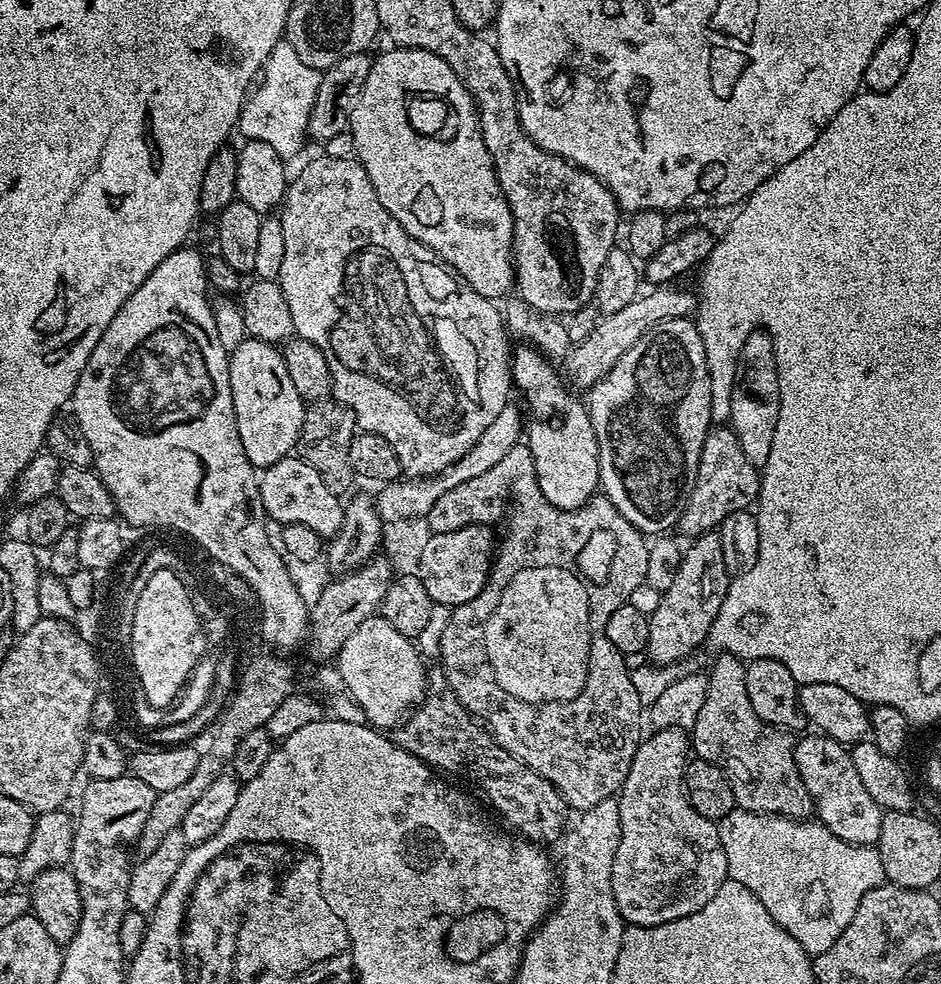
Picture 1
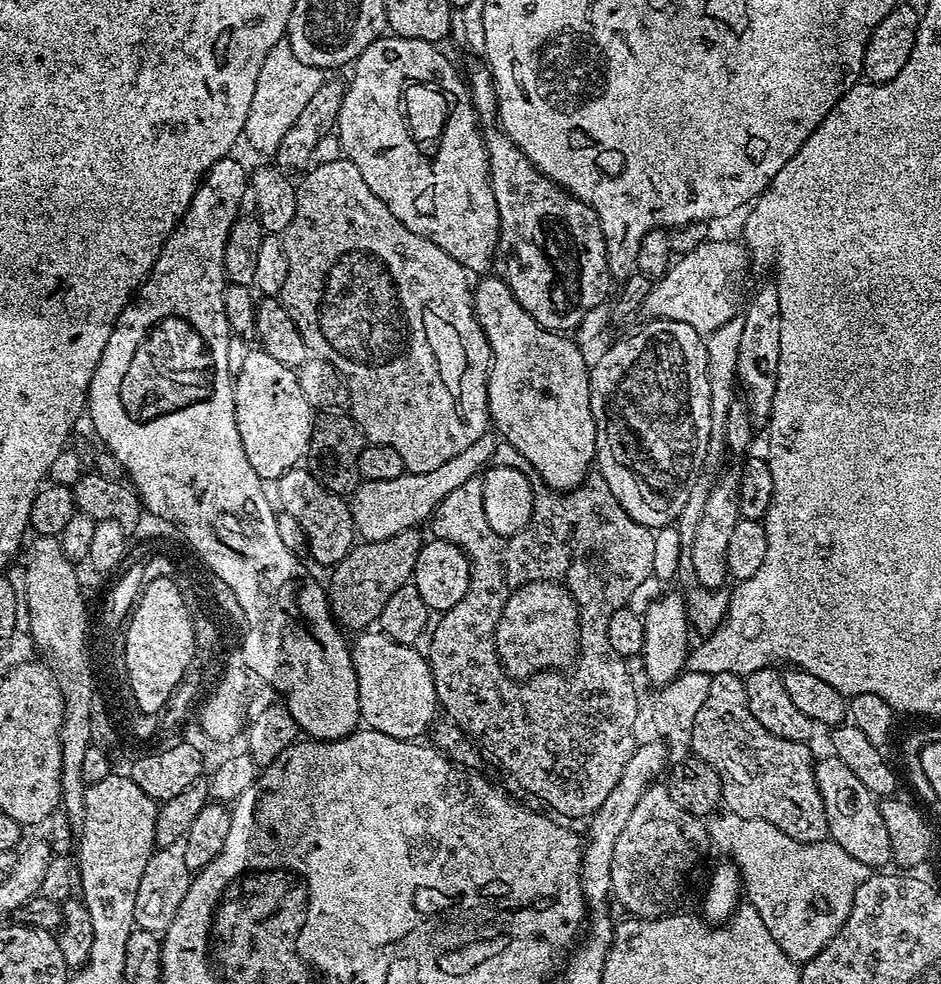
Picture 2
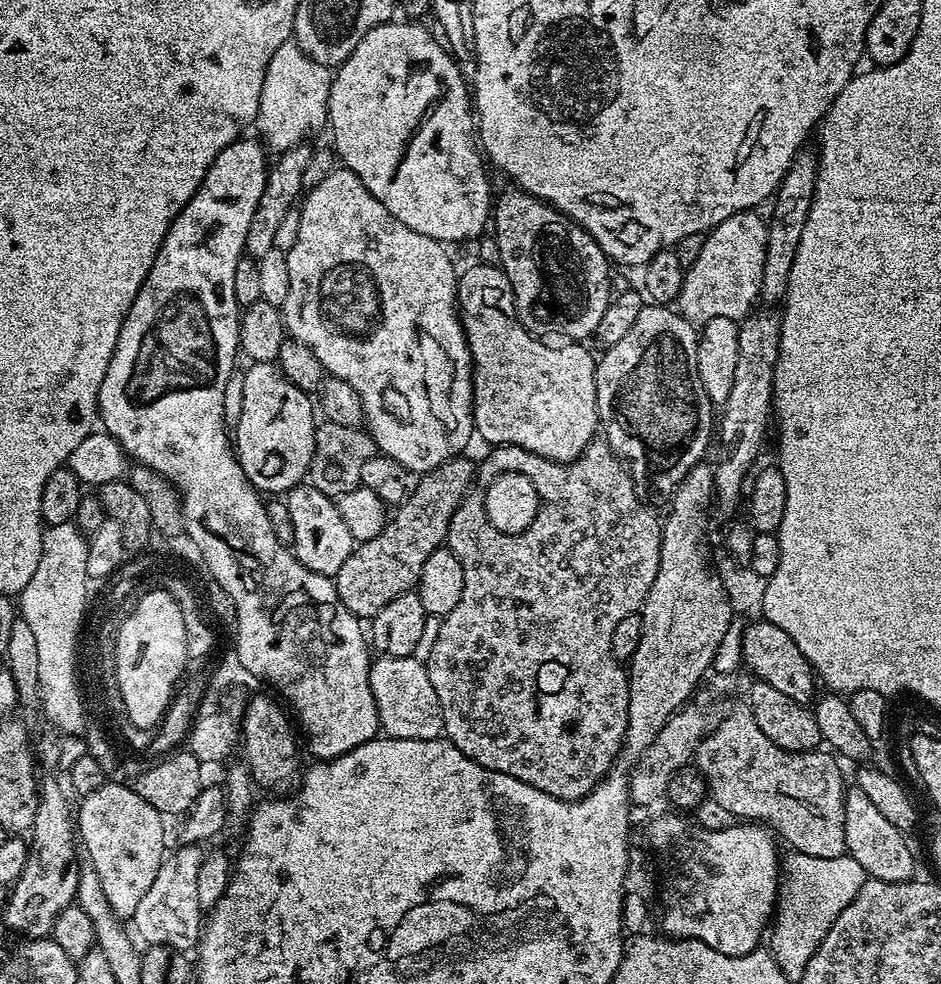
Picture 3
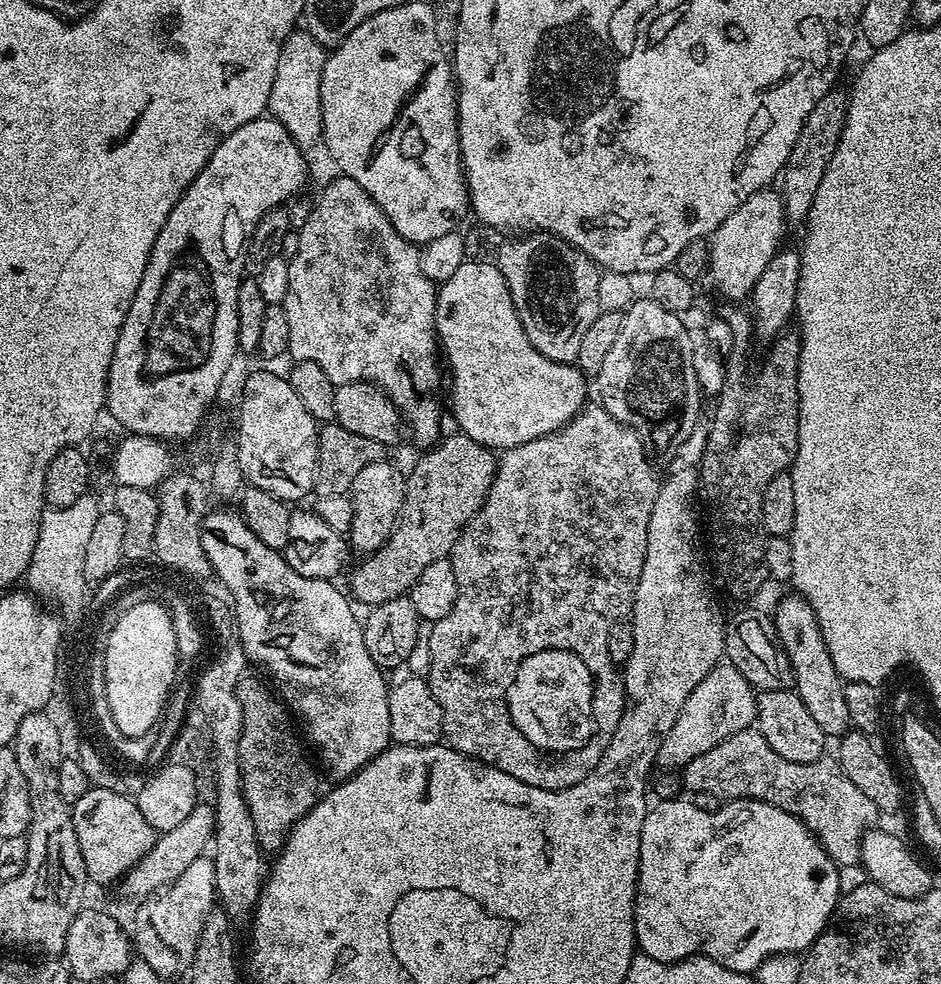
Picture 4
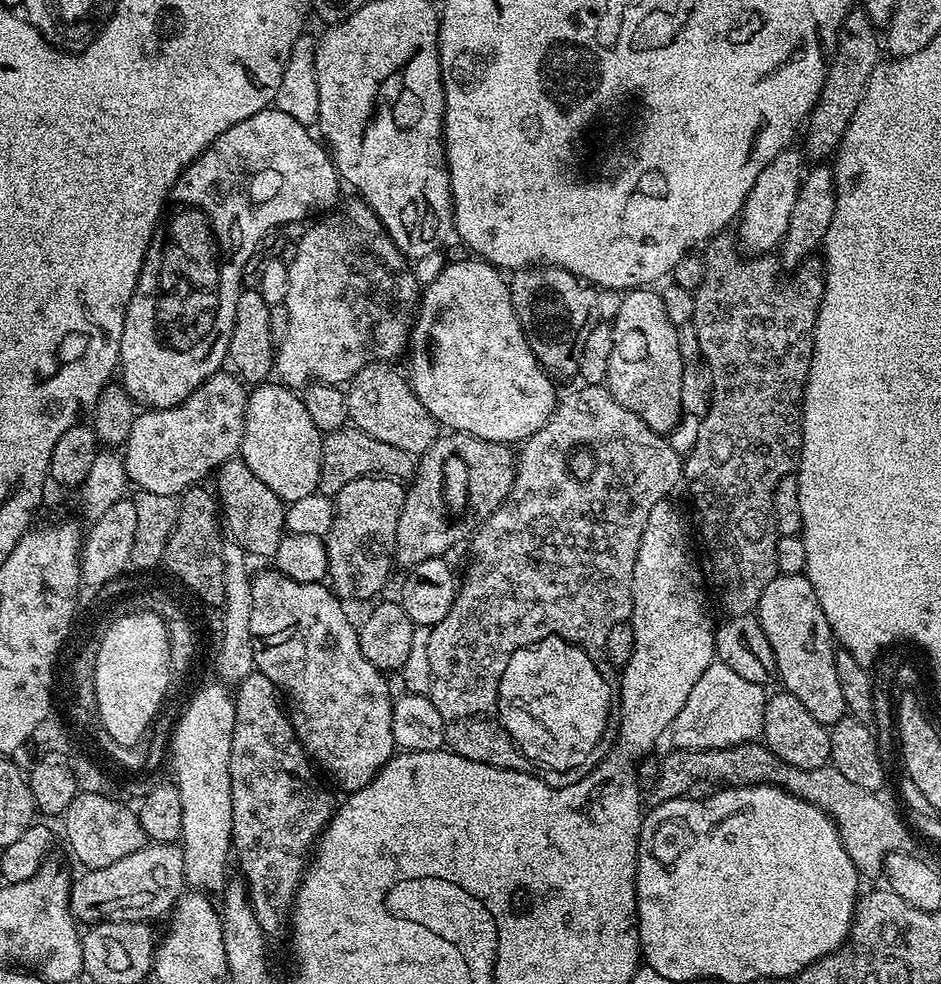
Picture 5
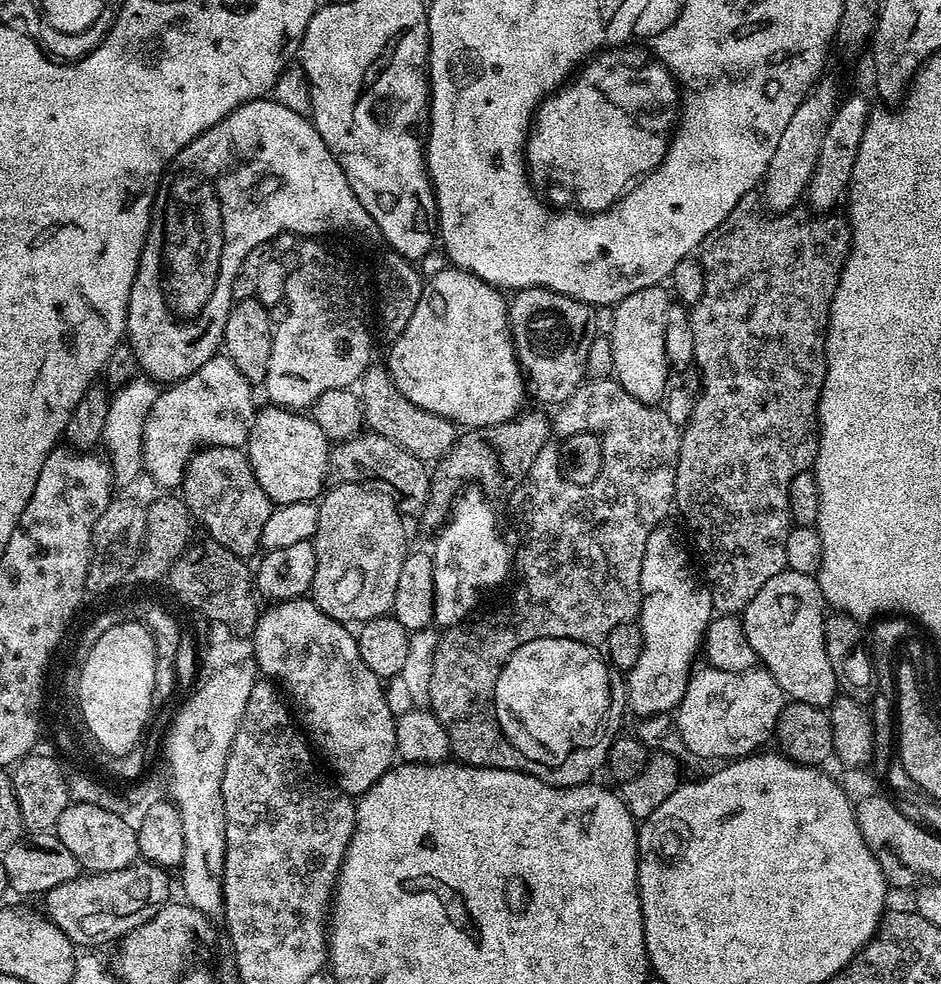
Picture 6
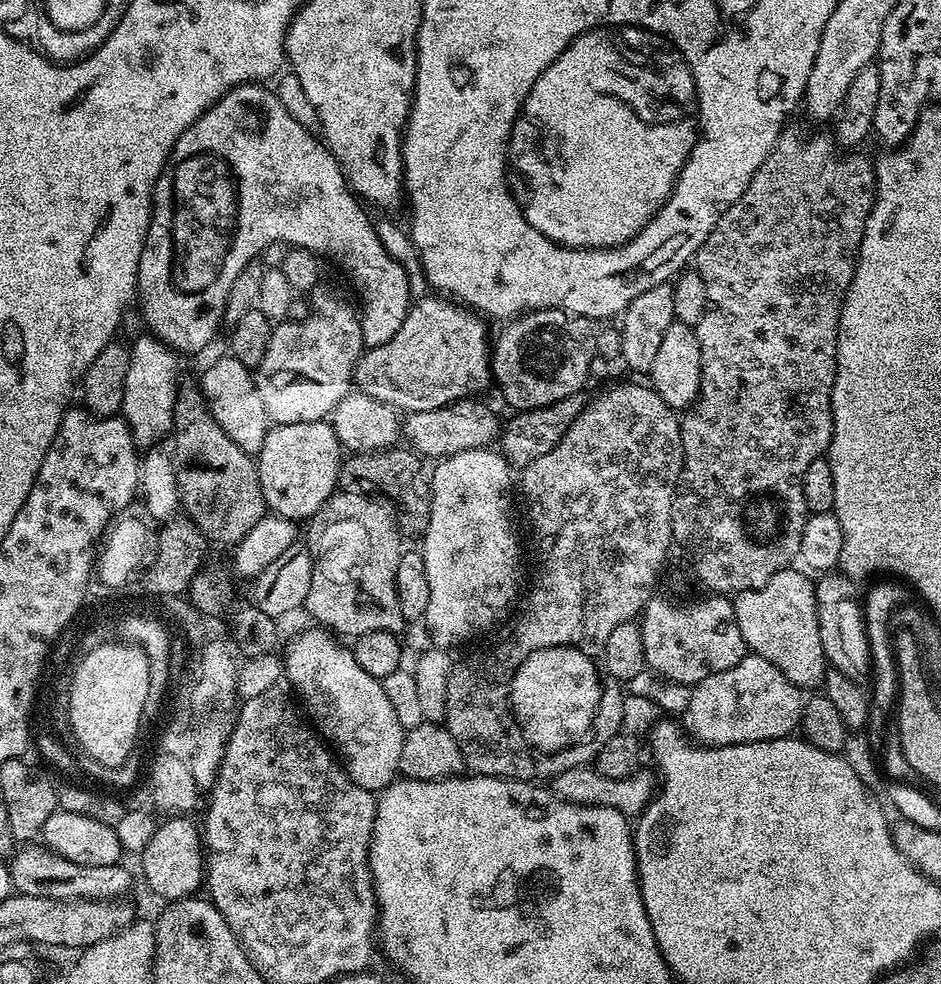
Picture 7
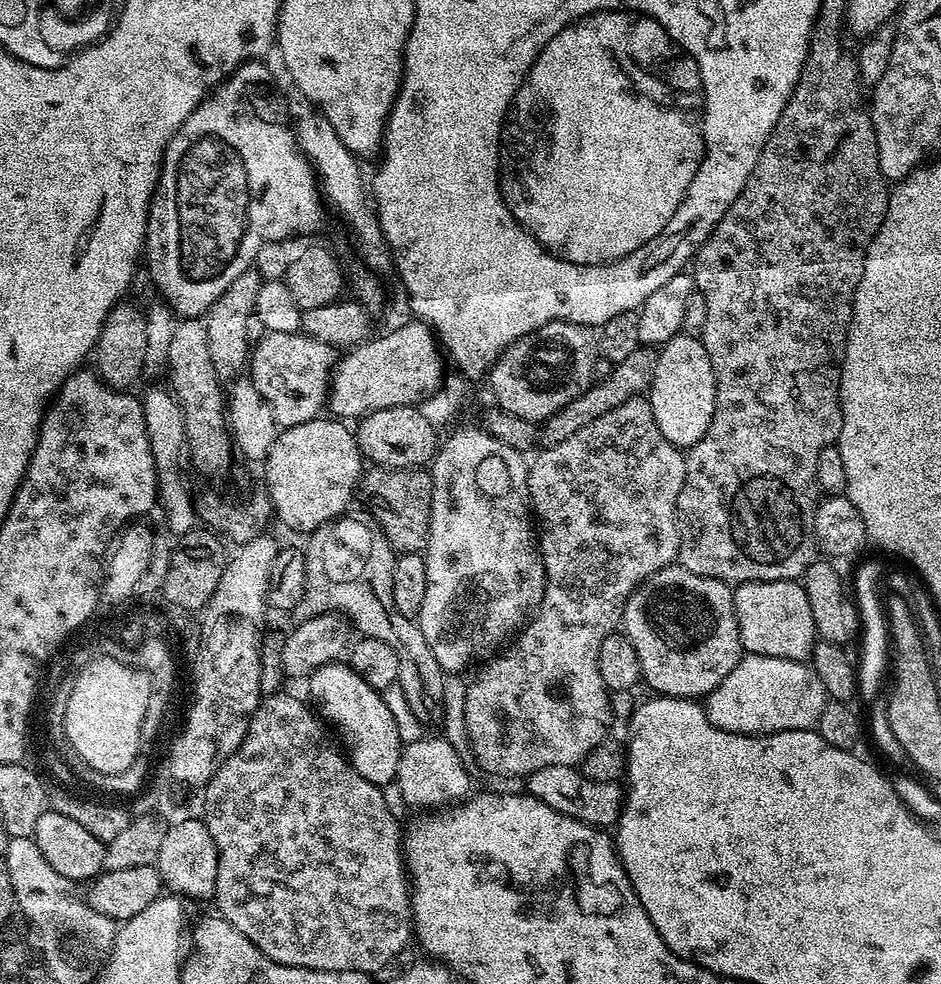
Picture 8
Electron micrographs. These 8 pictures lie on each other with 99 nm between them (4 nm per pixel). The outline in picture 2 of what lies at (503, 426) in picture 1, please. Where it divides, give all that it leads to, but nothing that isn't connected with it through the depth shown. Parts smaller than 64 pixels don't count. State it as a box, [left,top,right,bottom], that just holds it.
[350,434,498,541]

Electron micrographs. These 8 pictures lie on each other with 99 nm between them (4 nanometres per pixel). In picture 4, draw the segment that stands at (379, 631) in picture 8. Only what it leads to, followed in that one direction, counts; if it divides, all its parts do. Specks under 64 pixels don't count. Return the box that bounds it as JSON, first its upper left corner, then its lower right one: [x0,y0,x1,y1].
[347,458,405,554]

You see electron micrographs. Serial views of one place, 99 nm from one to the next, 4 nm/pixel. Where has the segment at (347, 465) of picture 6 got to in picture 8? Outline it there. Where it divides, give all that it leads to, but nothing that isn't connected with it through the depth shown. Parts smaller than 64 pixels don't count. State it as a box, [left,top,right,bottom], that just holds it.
[362,467,432,553]

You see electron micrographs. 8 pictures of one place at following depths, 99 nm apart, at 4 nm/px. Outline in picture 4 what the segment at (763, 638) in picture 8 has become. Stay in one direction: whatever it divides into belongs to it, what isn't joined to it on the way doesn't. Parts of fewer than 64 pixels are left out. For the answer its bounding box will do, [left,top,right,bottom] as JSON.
[774,594,850,738]

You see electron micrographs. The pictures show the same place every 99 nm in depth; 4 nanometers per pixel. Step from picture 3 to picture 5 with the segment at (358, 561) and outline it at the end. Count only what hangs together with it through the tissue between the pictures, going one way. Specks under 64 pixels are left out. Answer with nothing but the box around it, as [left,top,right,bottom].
[395,431,517,570]

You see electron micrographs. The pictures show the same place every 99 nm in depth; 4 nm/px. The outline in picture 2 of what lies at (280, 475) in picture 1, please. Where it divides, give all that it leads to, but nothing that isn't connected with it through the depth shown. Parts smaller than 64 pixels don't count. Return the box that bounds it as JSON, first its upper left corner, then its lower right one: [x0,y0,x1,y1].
[274,466,357,566]

